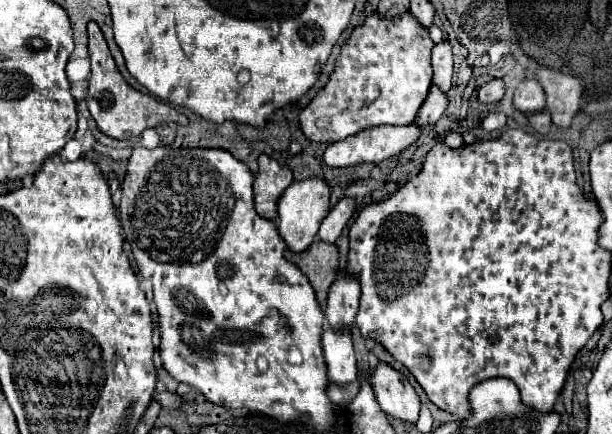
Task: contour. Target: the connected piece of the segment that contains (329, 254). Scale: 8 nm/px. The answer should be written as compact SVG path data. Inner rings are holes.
M315 241L307 251L303 253L293 253L293 251L285 251L285 259L295 263L309 279L309 283L313 285L315 293L317 293L317 301L321 307L325 307L327 303L327 293L331 283L337 277L337 269L339 269L339 253L337 253L337 245L333 243L323 243L323 241Z

